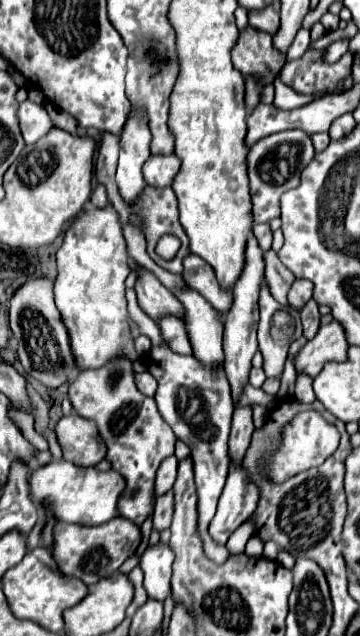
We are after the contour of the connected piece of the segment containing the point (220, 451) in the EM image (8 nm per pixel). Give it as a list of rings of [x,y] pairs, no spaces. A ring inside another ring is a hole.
[[[167,344],[151,346],[147,370],[153,374],[153,378],[159,384],[155,402],[163,420],[173,428],[175,436],[191,448],[195,484],[197,484],[197,494],[199,494],[199,528],[201,528],[201,536],[205,542],[205,554],[217,564],[223,564],[227,562],[231,554],[225,546],[217,546],[213,544],[213,540],[209,540],[207,524],[215,516],[217,500],[223,492],[227,472],[229,472],[227,438],[229,438],[231,416],[233,416],[233,400],[229,392],[229,382],[225,380],[223,372],[207,370],[197,362],[193,355],[177,354]]]

